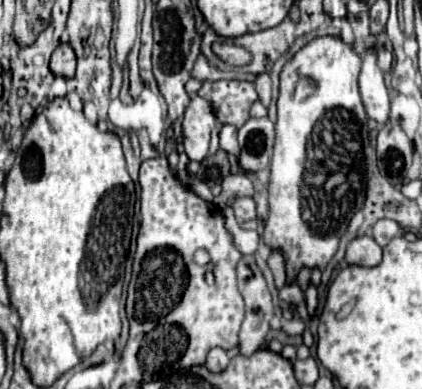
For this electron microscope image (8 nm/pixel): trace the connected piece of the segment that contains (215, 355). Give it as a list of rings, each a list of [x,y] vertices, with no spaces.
[[[215,347],[215,349],[211,349],[211,351],[207,353],[207,363],[205,363],[205,367],[207,367],[209,371],[221,373],[227,365],[229,365],[229,355],[227,355],[225,349]]]

